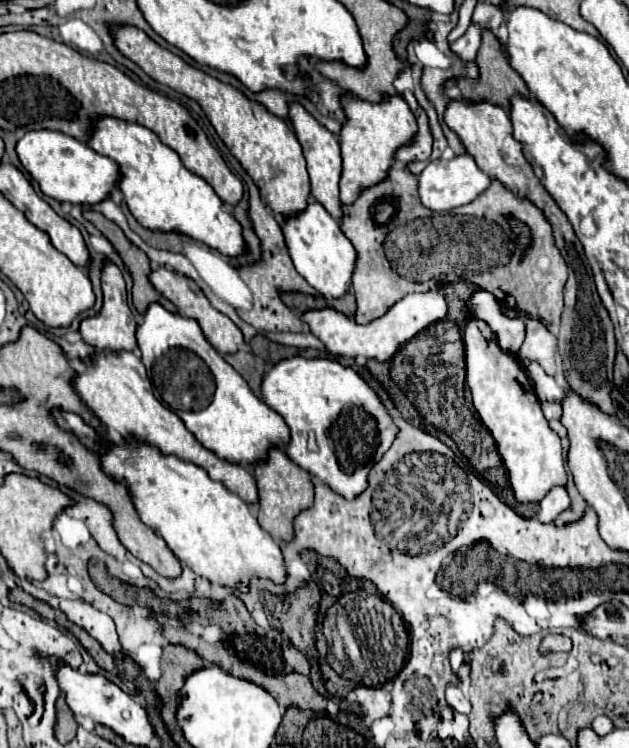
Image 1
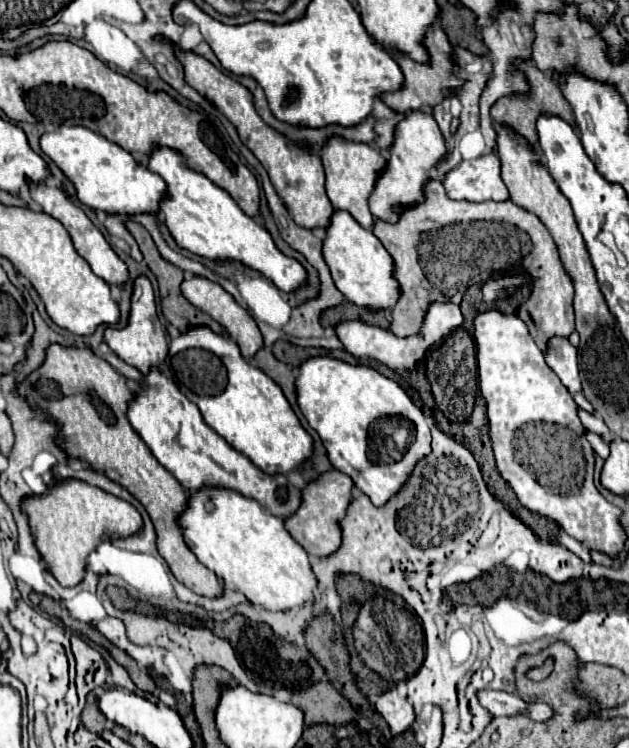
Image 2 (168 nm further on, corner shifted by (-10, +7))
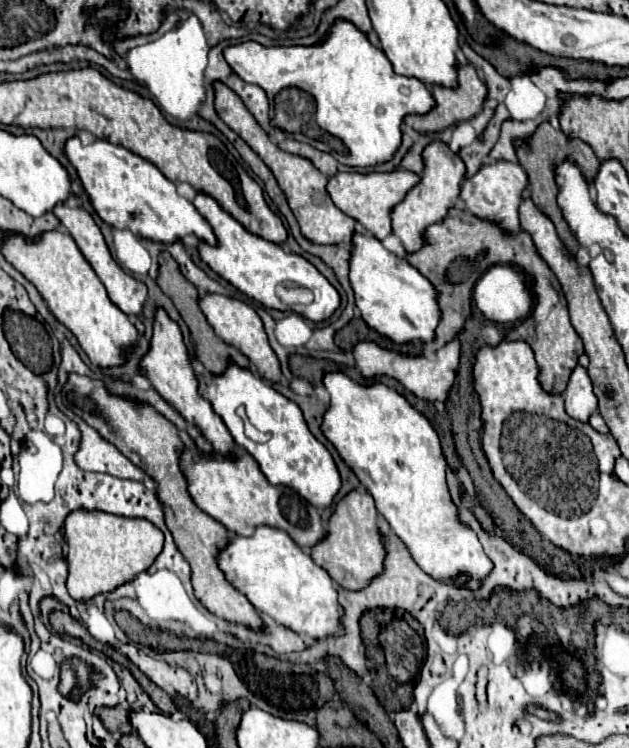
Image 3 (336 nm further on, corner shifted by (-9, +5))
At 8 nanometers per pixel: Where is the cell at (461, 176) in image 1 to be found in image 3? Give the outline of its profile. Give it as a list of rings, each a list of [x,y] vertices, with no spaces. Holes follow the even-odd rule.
[[[494,161],[494,163],[482,165],[476,175],[462,181],[460,199],[464,203],[464,209],[470,211],[472,215],[476,215],[480,219],[496,221],[496,223],[500,223],[500,227],[504,231],[516,233],[516,231],[520,231],[518,203],[520,203],[520,197],[522,197],[522,191],[526,189],[526,185],[528,185],[528,177],[518,163]]]

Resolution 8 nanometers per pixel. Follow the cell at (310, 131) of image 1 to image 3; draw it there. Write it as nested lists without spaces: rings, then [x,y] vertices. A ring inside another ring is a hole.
[[[394,169],[394,171],[372,171],[372,173],[336,173],[330,177],[326,189],[334,201],[334,205],[352,217],[360,227],[364,227],[368,233],[372,233],[378,239],[384,239],[390,235],[390,209],[402,201],[402,195],[410,187],[418,183],[418,175],[404,171],[404,169]]]

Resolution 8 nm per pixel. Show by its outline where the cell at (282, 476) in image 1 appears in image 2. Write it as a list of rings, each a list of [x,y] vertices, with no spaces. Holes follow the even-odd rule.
[[[329,471],[325,475],[321,475],[319,481],[309,483],[303,489],[303,503],[299,507],[299,511],[285,519],[285,527],[291,533],[293,539],[297,539],[297,543],[311,555],[311,557],[329,557],[331,553],[335,553],[335,549],[339,549],[341,545],[341,521],[347,515],[347,507],[351,505],[351,497],[353,497],[353,489],[355,483],[351,481],[351,477],[347,477],[341,471]]]

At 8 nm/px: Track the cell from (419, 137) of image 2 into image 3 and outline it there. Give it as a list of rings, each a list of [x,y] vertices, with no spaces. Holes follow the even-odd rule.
[[[430,141],[424,151],[422,151],[422,163],[424,171],[420,175],[420,181],[406,193],[406,197],[392,207],[390,217],[392,217],[392,233],[404,243],[406,251],[414,253],[422,245],[422,231],[430,223],[442,221],[446,215],[446,209],[452,207],[458,201],[460,193],[460,183],[464,179],[464,163],[462,159],[450,151],[450,147],[442,141]]]

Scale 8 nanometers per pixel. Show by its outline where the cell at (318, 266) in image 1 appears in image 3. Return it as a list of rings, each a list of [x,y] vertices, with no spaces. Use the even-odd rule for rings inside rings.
[[[356,231],[352,235],[352,251],[348,263],[348,277],[354,289],[356,307],[360,309],[362,319],[370,327],[374,327],[378,333],[386,335],[394,343],[422,343],[434,339],[434,329],[438,325],[440,311],[436,305],[436,291],[426,277],[422,277],[404,259],[384,249],[382,243],[366,231]]]

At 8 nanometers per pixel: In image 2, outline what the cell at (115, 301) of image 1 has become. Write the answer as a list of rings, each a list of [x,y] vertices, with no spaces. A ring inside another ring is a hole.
[[[147,277],[135,279],[133,285],[133,297],[131,297],[131,315],[129,323],[125,329],[117,327],[107,327],[105,331],[105,343],[129,365],[139,369],[141,373],[147,373],[151,365],[165,369],[165,359],[167,359],[167,349],[169,349],[169,335],[163,331],[163,325],[159,321],[157,313],[157,303],[155,303],[155,291],[153,285]]]

